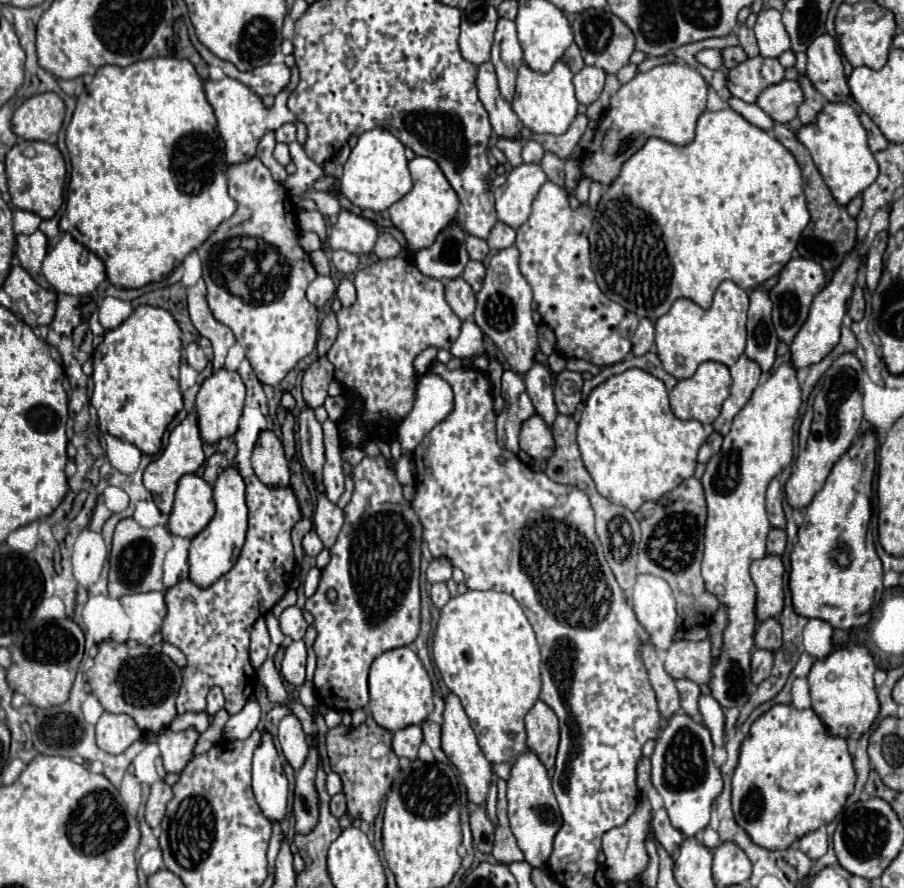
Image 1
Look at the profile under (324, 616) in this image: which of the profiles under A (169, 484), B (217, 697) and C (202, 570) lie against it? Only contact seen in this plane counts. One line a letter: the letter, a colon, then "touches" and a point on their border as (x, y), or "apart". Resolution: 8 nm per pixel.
A: apart
B: apart
C: apart

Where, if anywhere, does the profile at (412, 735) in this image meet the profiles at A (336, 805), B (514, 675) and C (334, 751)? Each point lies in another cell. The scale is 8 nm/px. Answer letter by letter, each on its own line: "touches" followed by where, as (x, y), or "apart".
A: apart
B: apart
C: touches (391, 748)

